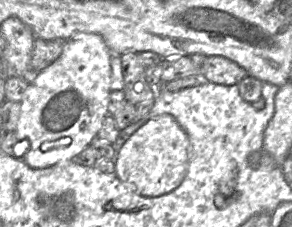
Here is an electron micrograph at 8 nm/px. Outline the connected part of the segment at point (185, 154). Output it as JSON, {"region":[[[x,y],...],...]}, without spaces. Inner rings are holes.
{"region":[[[163,114],[136,130],[116,153],[115,175],[144,197],[159,197],[177,189],[189,167],[189,137],[177,120]]]}

